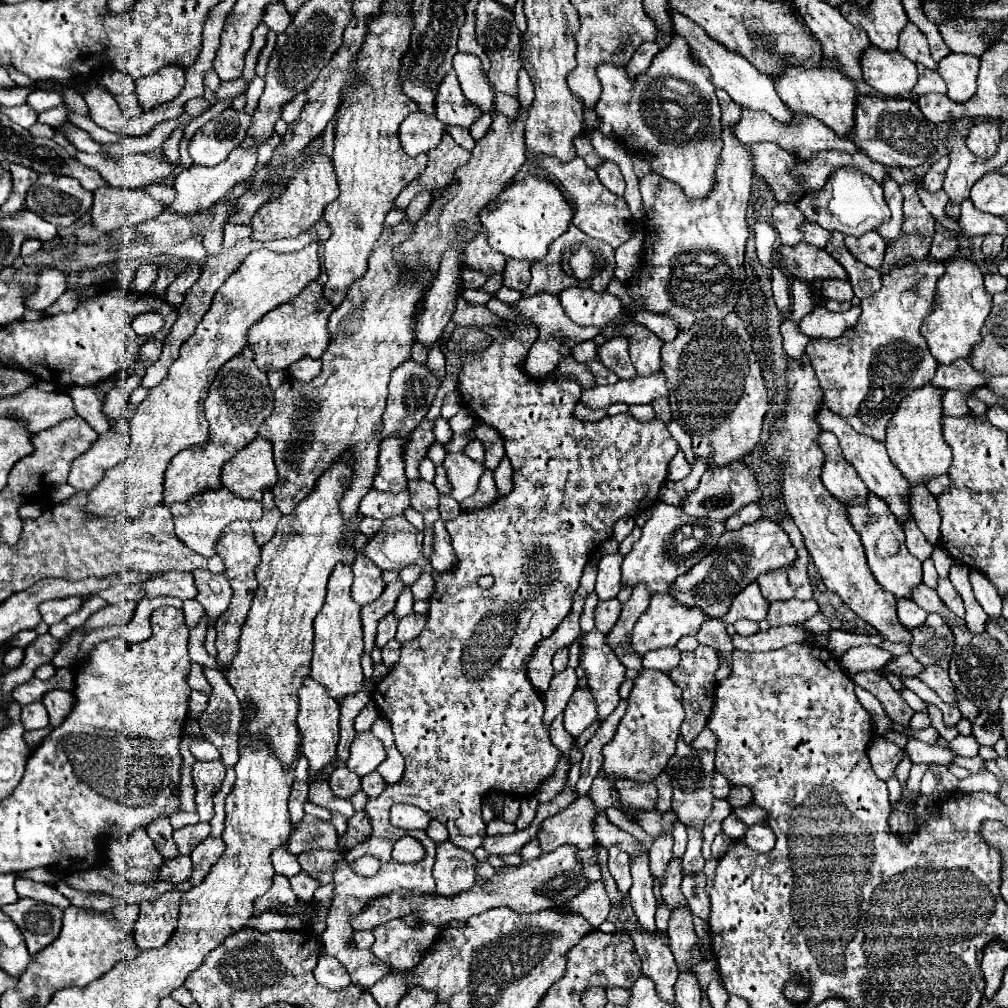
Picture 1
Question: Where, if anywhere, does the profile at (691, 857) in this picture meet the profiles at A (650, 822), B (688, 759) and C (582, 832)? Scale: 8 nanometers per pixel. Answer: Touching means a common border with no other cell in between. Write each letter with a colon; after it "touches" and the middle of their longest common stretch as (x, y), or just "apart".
A: apart
B: touches (695, 829)
C: apart

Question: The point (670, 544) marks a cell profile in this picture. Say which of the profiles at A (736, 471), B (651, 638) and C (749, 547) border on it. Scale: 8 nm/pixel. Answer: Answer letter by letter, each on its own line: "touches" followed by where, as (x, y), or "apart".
A: touches (698, 516)
B: touches (659, 593)
C: touches (698, 561)

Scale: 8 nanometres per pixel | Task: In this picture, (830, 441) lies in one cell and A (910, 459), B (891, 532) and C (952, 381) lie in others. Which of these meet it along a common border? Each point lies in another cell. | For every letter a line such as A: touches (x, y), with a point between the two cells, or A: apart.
A: apart
B: touches (860, 503)
C: apart

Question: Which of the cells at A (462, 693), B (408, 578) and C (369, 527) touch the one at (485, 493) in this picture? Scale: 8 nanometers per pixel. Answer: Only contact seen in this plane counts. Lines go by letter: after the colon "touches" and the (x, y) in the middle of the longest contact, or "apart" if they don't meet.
A: touches (480, 507)
B: apart
C: apart

